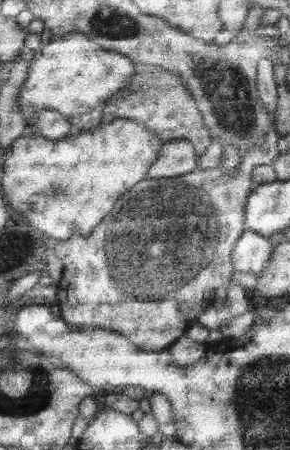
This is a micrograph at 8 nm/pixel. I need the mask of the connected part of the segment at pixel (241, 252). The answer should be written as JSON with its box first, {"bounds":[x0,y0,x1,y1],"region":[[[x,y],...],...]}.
{"bounds":[232,229,274,276],"region":[[[244,229],[232,250],[234,271],[254,276],[262,274],[270,263],[273,248],[274,243],[268,238],[250,229]]]}

